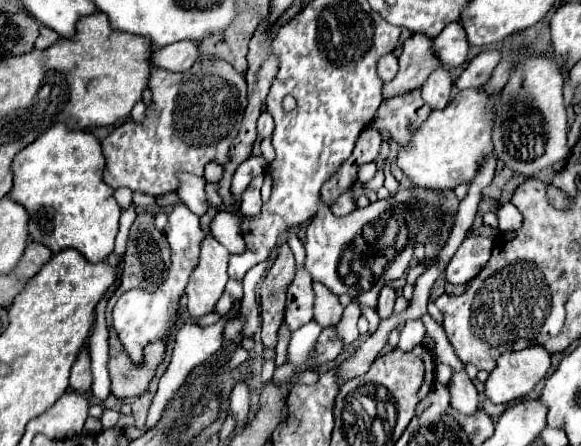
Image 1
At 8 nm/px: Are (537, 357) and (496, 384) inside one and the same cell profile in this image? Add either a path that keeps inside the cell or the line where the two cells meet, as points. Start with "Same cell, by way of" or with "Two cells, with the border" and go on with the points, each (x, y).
Same cell, by way of (518, 372)

